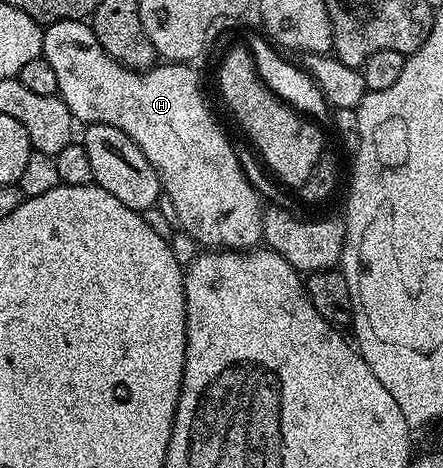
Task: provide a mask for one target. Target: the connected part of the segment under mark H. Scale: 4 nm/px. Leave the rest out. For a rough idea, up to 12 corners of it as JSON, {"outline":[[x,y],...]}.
{"outline":[[44,29],[58,96],[142,147],[179,228],[263,242],[264,209],[191,64],[141,71]]}

